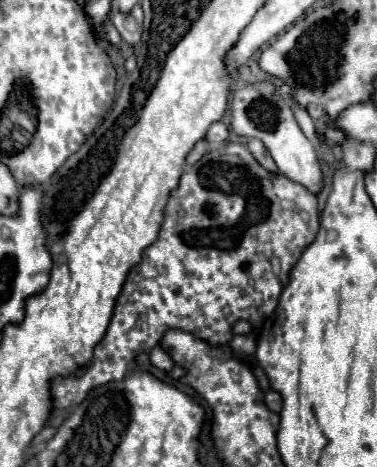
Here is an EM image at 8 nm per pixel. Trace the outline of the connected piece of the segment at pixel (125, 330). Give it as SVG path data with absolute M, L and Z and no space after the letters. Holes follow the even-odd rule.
M241 144L231 148L211 150L197 164L189 166L179 186L171 192L163 212L163 222L157 240L143 250L141 262L129 272L123 290L117 298L111 324L105 338L95 346L95 354L79 380L55 378L51 384L55 408L77 408L91 390L121 380L135 356L149 352L159 344L163 334L171 328L191 332L209 344L227 344L233 338L233 324L247 320L251 326L261 326L279 302L283 286L289 282L289 272L301 258L303 250L313 242L319 230L317 198L303 186L291 182L281 174L267 172L251 152ZM271 258L279 258L281 272L275 274Z

